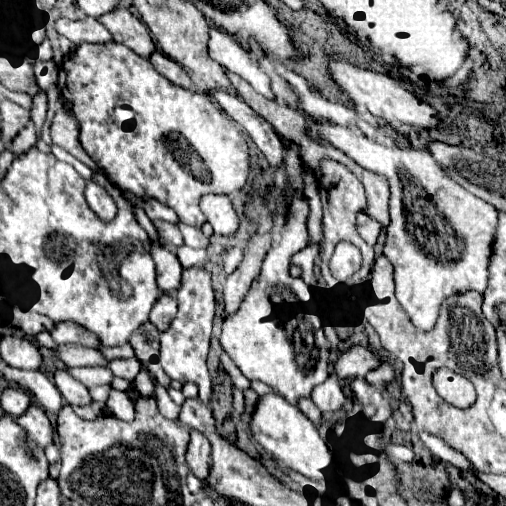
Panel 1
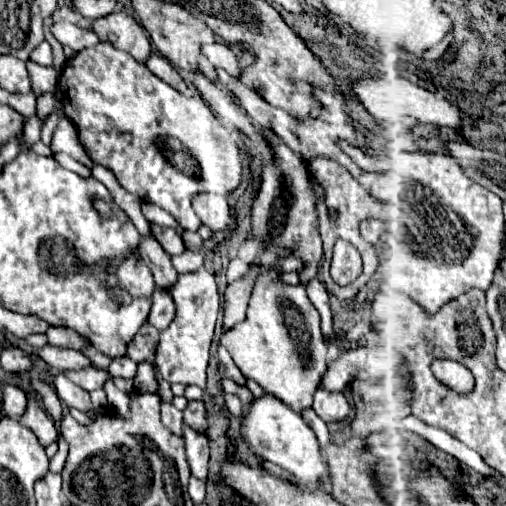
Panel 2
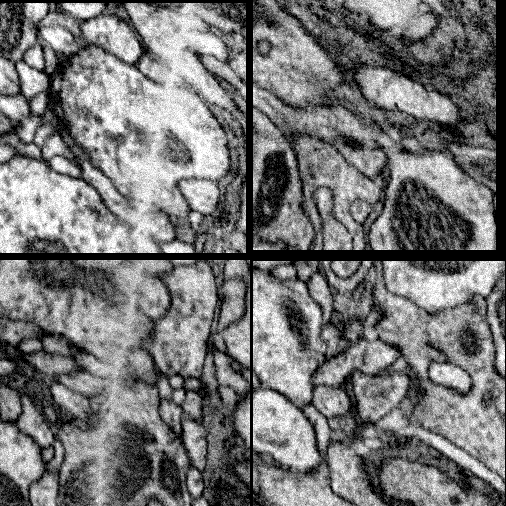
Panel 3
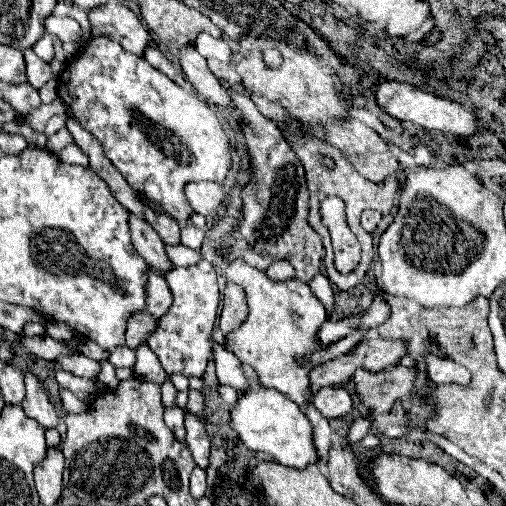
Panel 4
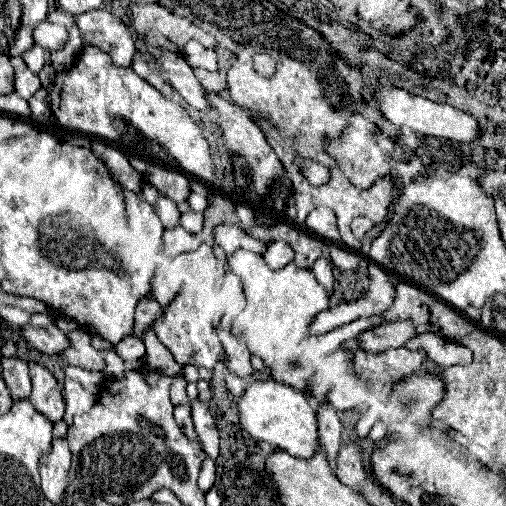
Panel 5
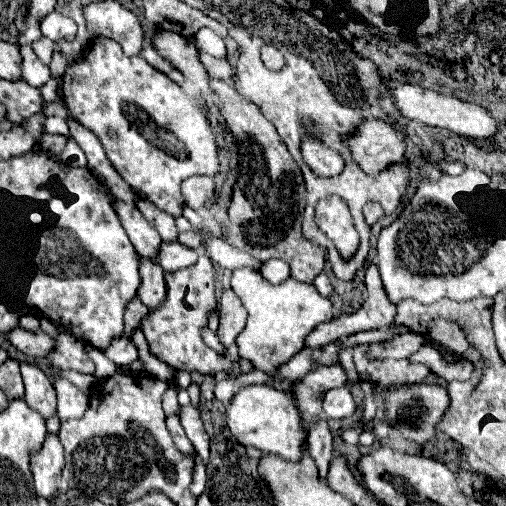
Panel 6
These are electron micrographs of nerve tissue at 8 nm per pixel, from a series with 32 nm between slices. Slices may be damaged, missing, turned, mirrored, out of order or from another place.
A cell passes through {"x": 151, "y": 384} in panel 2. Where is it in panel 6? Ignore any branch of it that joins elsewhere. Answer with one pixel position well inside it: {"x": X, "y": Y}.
{"x": 154, "y": 367}

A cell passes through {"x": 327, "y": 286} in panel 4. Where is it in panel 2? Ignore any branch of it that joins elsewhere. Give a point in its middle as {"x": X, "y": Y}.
{"x": 320, "y": 298}

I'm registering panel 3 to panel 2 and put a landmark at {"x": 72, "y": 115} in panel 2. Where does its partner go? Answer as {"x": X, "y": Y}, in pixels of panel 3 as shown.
{"x": 63, "y": 118}

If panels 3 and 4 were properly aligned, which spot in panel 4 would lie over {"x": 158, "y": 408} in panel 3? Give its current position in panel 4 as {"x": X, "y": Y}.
{"x": 161, "y": 409}

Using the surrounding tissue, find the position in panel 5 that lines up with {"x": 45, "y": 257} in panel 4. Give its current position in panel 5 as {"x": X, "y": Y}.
{"x": 55, "y": 248}

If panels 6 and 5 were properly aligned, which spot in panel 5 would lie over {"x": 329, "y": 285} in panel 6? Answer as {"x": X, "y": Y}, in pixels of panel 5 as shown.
{"x": 329, "y": 271}

